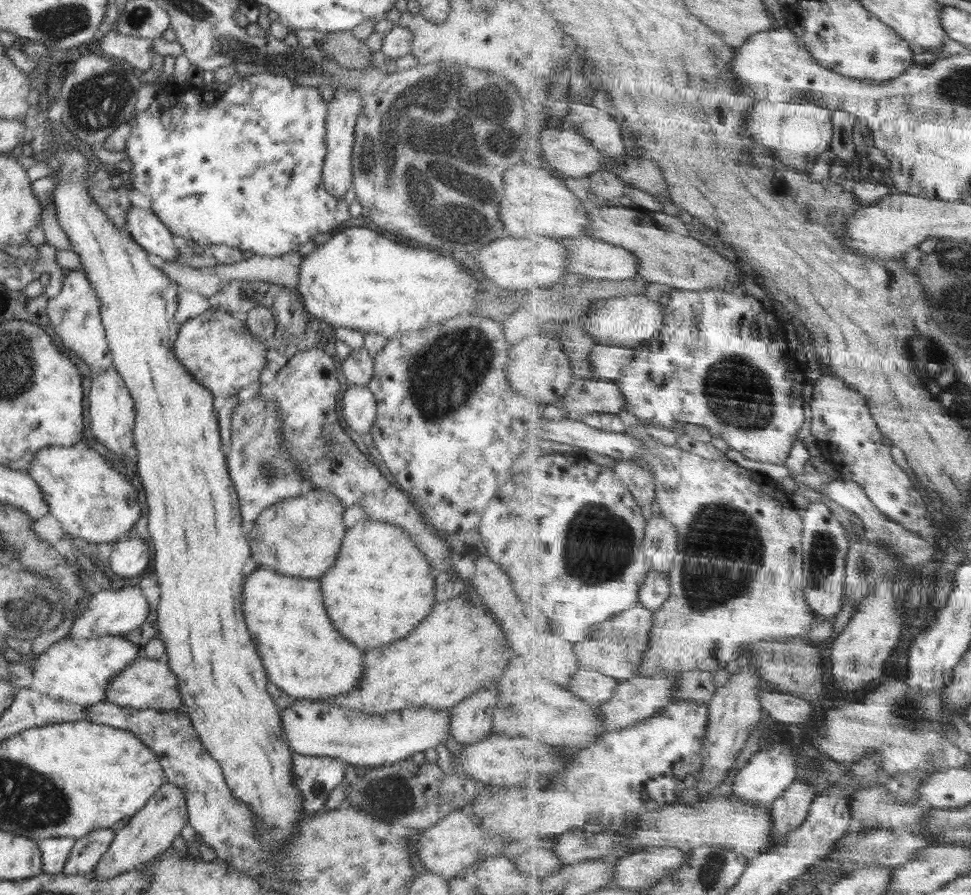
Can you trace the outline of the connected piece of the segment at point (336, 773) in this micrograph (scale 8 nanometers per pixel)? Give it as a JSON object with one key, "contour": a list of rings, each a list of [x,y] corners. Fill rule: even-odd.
{"contour":[[[292,755],[293,783],[301,794],[304,816],[325,810],[328,795],[345,778],[346,764],[337,758]]]}

